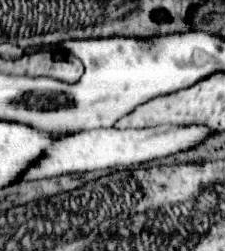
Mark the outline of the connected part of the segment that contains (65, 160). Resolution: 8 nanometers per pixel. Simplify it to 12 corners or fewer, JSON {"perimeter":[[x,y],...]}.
{"perimeter":[[101,128],[59,138],[19,176],[131,166],[189,150],[209,128]]}

